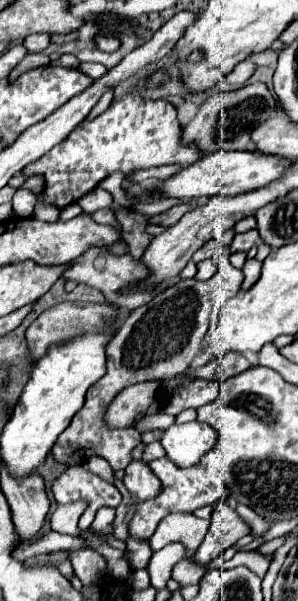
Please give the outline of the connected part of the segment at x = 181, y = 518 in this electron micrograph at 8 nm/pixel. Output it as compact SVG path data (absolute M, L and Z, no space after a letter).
M175 513L175 515L167 515L157 531L153 533L153 537L149 539L151 549L159 551L161 547L173 543L173 541L181 541L185 543L185 559L191 561L191 557L195 555L195 549L201 545L205 533L209 529L209 521L195 517L193 513Z

